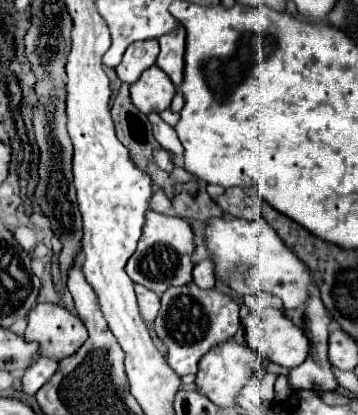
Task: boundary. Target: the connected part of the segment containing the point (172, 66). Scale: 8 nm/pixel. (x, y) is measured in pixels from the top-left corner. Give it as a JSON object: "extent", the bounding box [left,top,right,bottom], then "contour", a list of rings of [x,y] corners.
{"extent":[156,28,184,86],"contour":[[[184,28],[174,30],[174,34],[164,34],[160,42],[160,54],[156,60],[156,66],[164,70],[170,80],[180,86],[182,74],[184,74]]]}

